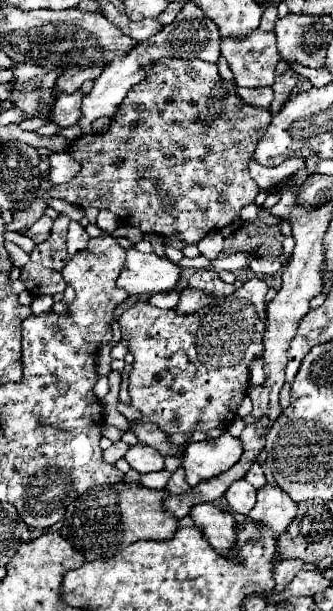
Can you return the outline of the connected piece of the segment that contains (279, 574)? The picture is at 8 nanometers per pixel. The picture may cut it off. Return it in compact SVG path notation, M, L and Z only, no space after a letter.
M289 559L277 561L275 571L273 571L273 575L275 575L275 591L283 591L287 587L287 583L303 569L311 569L311 571L315 569L317 571L317 567L313 567L313 563L301 563L301 559L297 559L297 561L295 559L293 561L289 561Z

